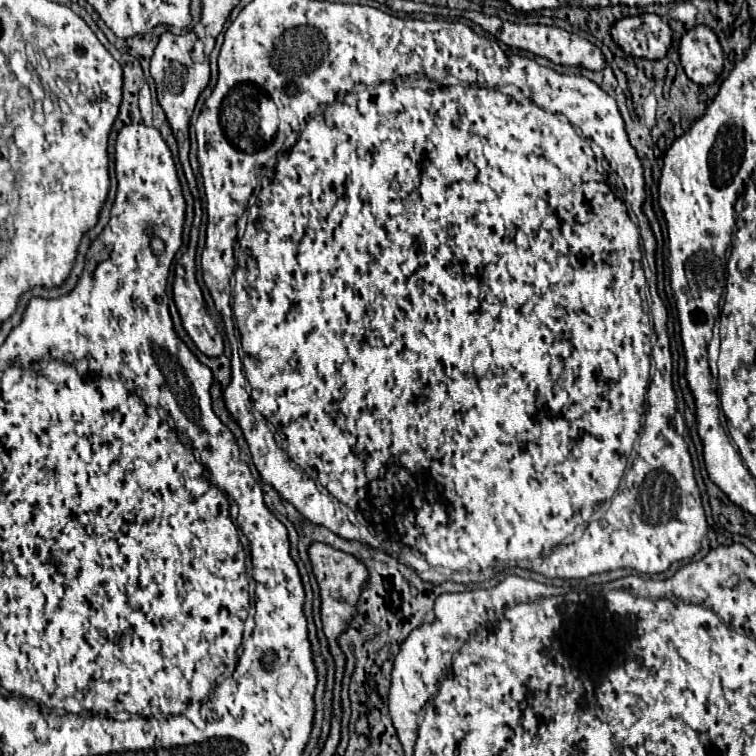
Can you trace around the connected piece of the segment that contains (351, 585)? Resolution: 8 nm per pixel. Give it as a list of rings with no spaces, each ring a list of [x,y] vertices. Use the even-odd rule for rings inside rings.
[[[323,543],[309,545],[309,559],[313,565],[313,575],[319,585],[323,631],[325,631],[327,641],[331,641],[331,653],[335,657],[339,657],[333,643],[337,641],[339,633],[347,627],[349,617],[355,615],[355,603],[357,603],[361,587],[367,579],[367,567],[363,567],[363,563],[359,559],[355,559],[353,555],[343,553],[339,549],[333,549],[331,545],[323,545]]]

